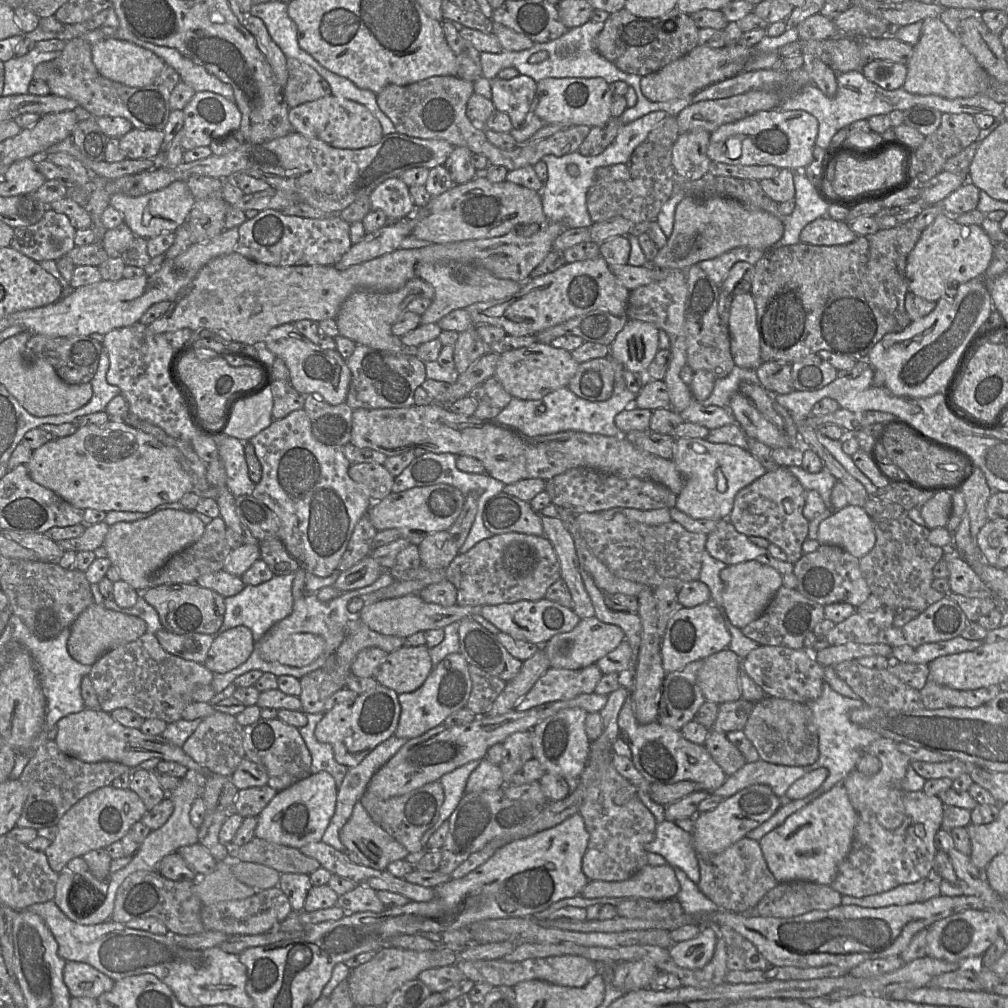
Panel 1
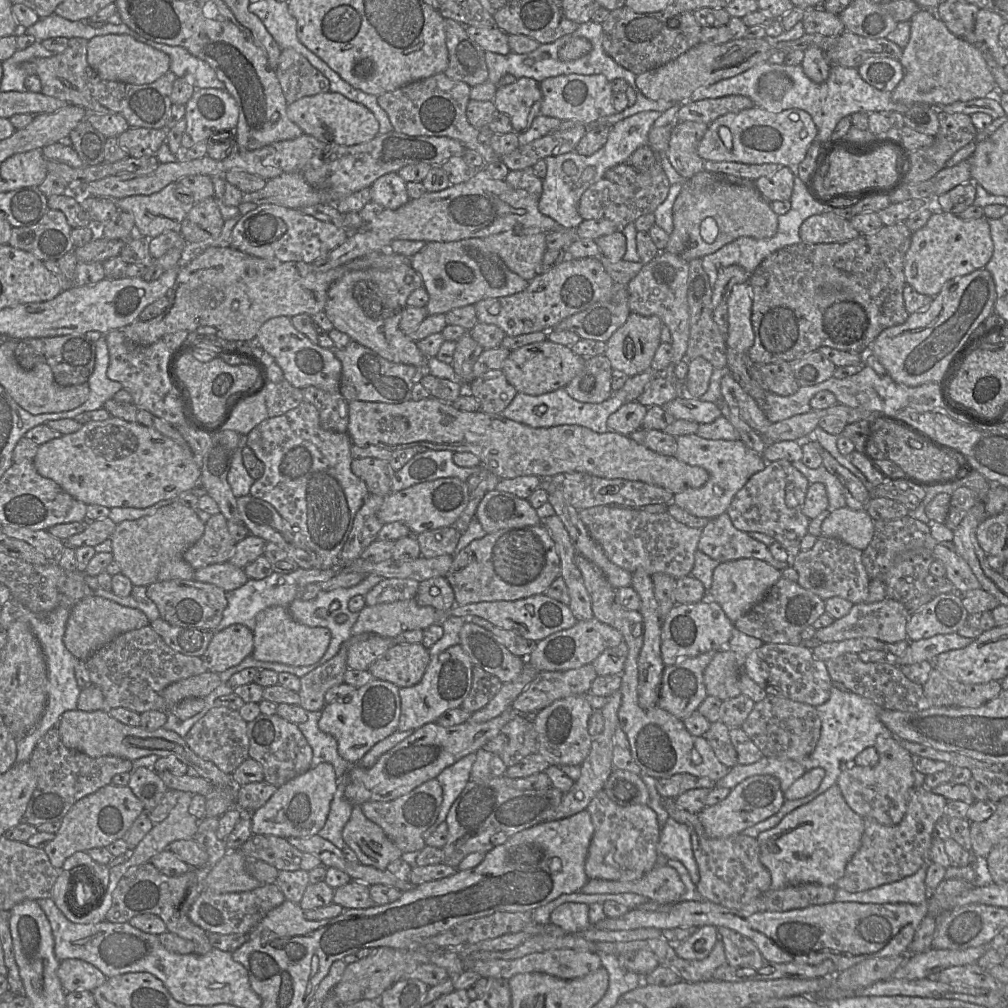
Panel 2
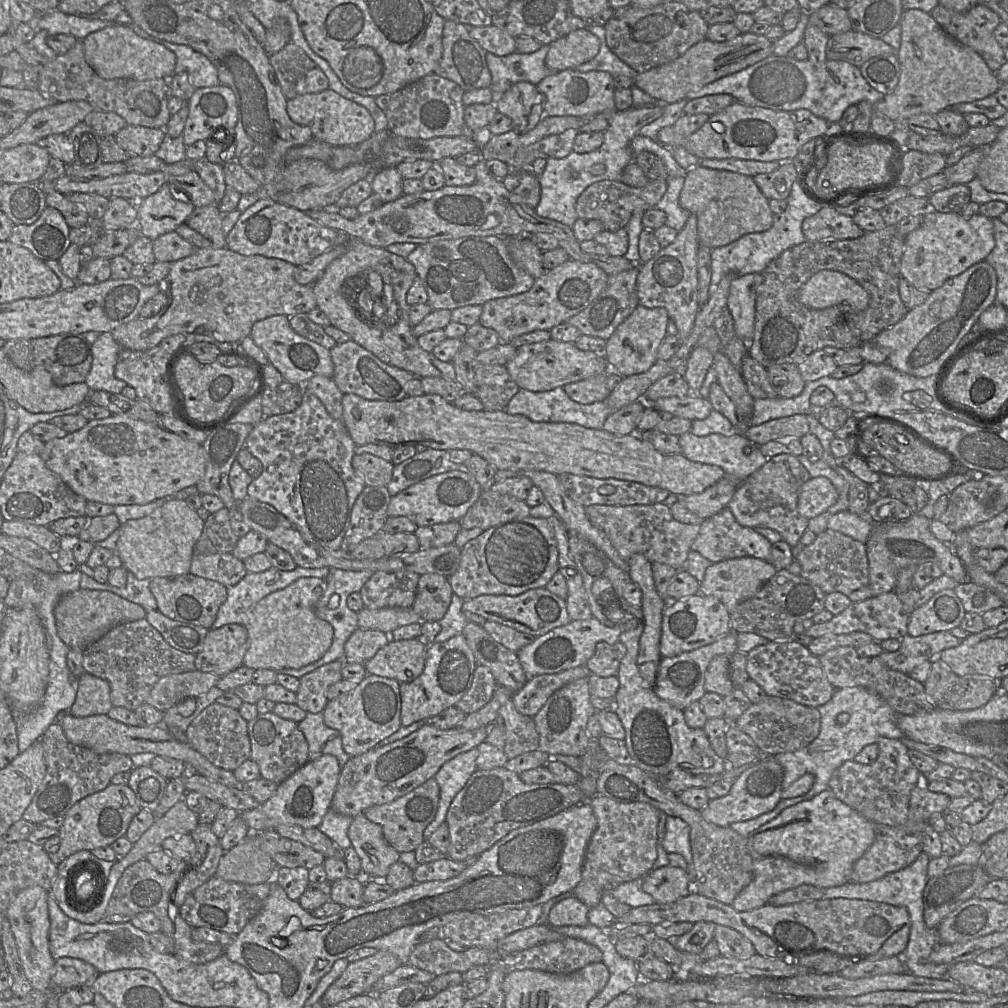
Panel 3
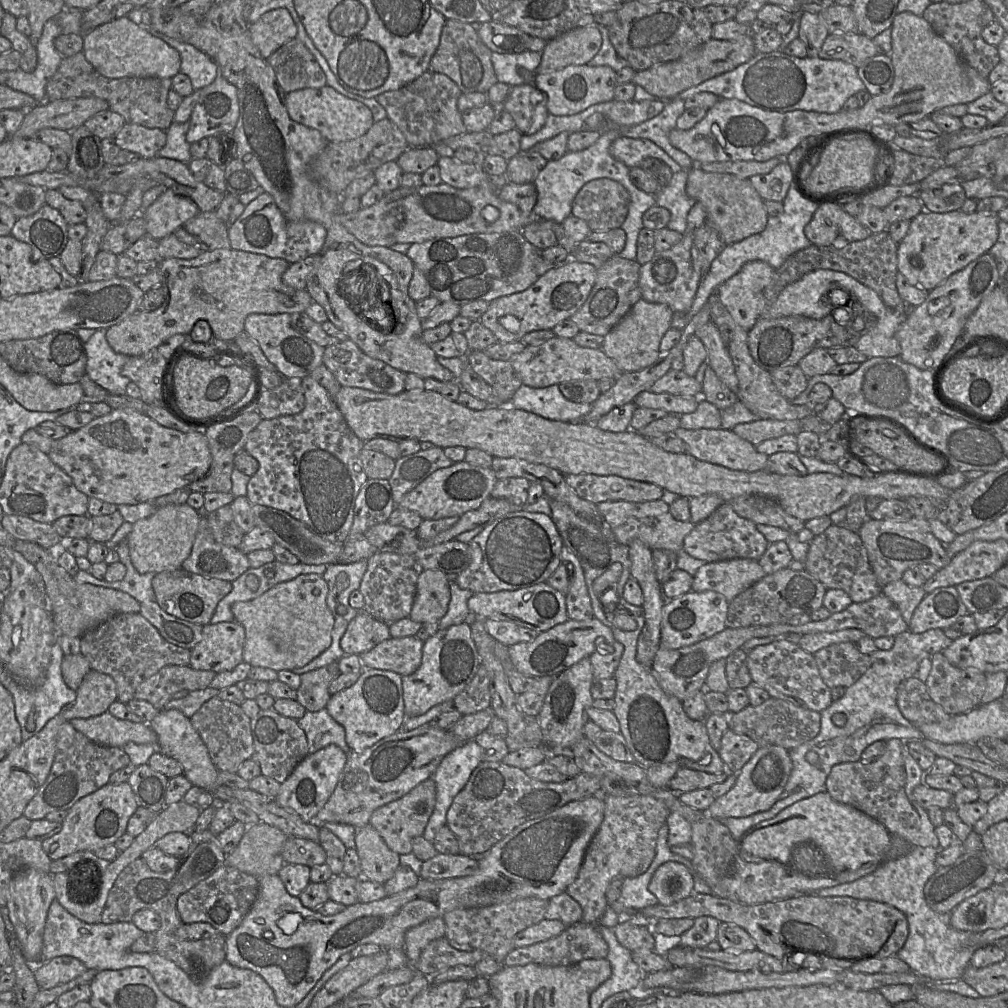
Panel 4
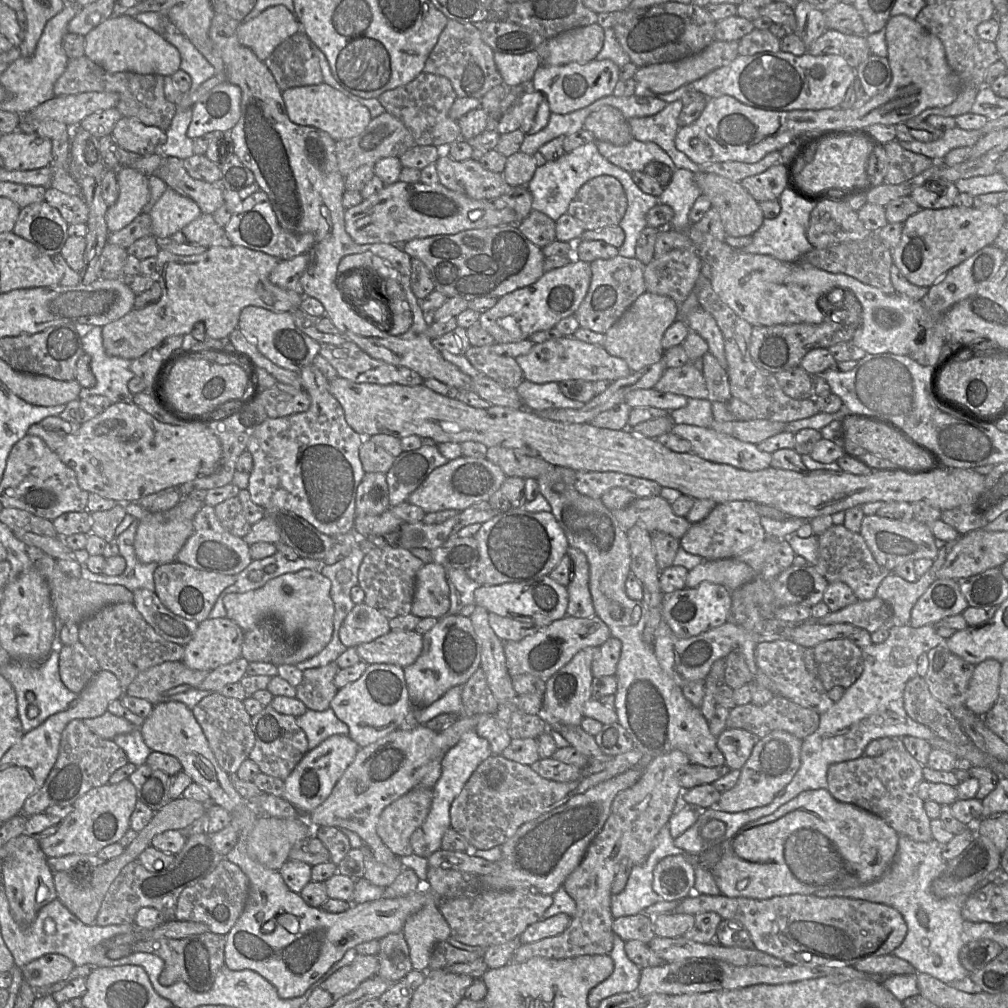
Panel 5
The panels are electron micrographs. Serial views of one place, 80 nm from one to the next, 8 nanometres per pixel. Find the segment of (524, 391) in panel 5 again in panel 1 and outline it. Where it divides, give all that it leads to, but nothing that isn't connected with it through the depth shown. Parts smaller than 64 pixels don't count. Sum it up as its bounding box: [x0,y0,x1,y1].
[496,380,638,436]

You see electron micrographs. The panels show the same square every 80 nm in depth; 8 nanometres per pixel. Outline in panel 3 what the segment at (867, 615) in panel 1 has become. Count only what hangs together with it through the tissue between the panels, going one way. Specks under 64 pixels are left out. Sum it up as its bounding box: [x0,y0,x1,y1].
[805,591,909,642]

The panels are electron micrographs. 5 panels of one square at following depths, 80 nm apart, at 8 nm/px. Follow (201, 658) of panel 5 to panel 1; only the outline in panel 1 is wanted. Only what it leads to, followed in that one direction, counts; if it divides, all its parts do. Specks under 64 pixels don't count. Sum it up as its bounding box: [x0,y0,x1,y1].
[204,625,253,674]

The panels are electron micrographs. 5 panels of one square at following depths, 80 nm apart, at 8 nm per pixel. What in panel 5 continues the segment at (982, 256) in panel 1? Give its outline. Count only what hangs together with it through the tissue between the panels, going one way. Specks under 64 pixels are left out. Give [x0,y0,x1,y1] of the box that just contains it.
[892,205,1006,287]

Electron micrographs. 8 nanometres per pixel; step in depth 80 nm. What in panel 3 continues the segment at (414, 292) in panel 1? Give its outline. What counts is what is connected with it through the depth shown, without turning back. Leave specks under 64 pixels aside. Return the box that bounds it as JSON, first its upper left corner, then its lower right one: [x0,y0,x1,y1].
[312,232,441,377]

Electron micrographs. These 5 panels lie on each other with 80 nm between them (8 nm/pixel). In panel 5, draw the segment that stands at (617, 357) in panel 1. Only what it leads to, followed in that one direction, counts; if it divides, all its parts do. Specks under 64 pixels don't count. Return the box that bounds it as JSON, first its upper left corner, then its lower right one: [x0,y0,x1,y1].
[603,291,678,372]

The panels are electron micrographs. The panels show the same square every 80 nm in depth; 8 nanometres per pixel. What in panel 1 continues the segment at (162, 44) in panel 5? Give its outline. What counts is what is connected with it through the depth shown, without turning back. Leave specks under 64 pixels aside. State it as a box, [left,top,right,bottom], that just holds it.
[91,38,165,87]

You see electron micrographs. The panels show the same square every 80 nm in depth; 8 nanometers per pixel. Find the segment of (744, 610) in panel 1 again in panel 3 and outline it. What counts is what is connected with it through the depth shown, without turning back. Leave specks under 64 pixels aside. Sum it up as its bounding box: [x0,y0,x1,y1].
[699,557,775,613]

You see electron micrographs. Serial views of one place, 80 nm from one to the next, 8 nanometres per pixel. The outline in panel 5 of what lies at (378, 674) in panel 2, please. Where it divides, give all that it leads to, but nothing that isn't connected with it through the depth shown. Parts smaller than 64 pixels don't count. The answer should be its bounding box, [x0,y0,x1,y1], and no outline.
[355,630,423,668]

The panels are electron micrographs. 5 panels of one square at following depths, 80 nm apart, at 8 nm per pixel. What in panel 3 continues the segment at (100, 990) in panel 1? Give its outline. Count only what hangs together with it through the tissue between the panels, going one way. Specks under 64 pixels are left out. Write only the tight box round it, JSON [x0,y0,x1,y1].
[51,957,99,991]

